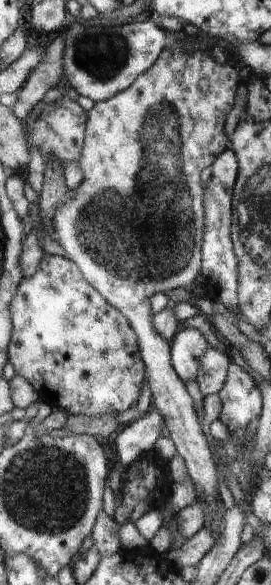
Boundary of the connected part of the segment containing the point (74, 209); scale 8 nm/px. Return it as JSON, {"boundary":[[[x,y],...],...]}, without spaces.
{"boundary":[[[176,40],[165,48],[151,69],[136,78],[135,84],[109,100],[97,101],[89,111],[88,136],[79,162],[84,177],[75,189],[75,197],[61,202],[54,222],[54,236],[87,281],[131,321],[136,337],[140,339],[140,353],[148,367],[151,408],[163,415],[176,454],[182,456],[187,465],[196,489],[196,500],[208,504],[206,522],[219,536],[223,524],[217,505],[220,494],[216,457],[201,430],[193,399],[172,365],[171,344],[157,332],[153,326],[154,316],[149,312],[152,294],[171,292],[177,287],[191,289],[191,284],[199,280],[201,244],[195,240],[193,232],[187,230],[183,218],[203,218],[199,174],[225,149],[232,148],[231,134],[224,131],[224,126],[242,80],[235,67],[212,59],[210,49],[187,44],[191,44],[191,40]]]}

